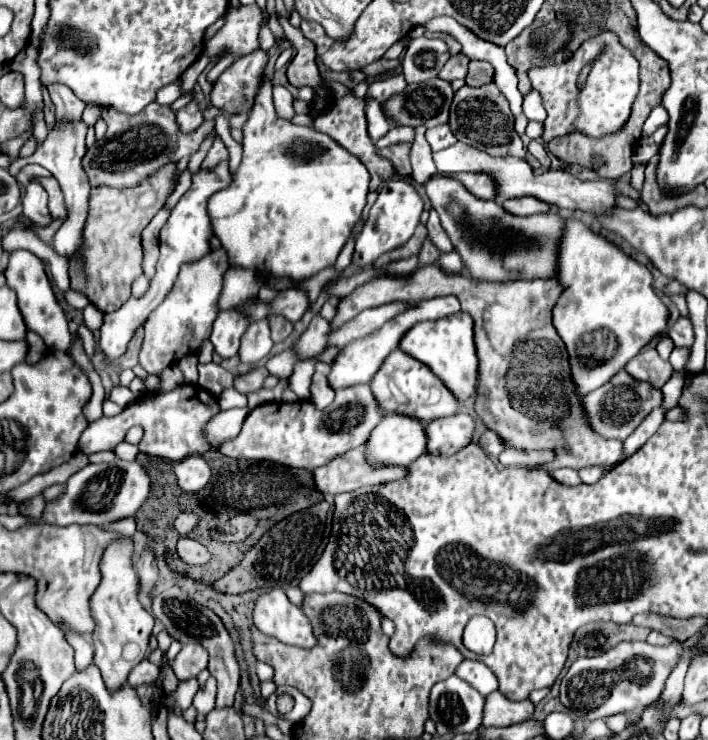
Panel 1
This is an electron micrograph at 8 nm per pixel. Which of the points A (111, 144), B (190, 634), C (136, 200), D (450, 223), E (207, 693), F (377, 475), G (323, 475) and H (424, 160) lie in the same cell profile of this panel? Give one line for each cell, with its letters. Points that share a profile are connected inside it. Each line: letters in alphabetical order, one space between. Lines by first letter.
A
B
C
D
E
F G
H

